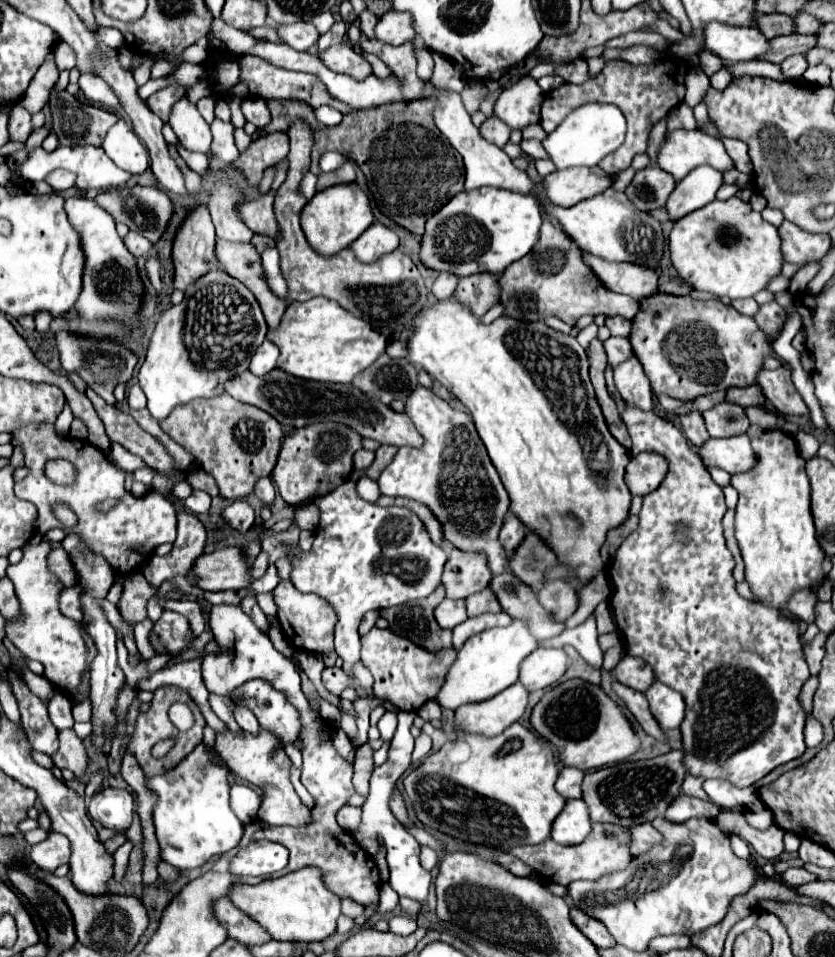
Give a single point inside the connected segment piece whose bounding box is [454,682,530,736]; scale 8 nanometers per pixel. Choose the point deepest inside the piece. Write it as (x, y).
(491, 717)

